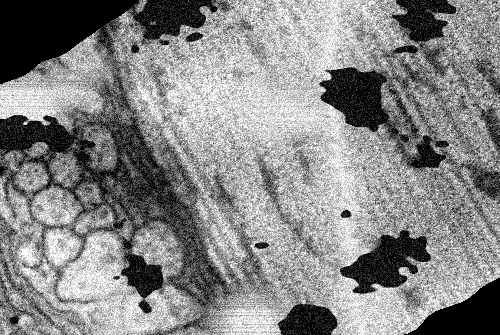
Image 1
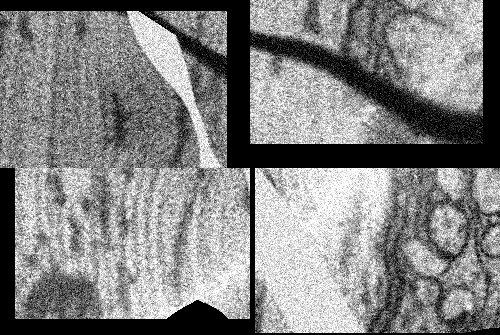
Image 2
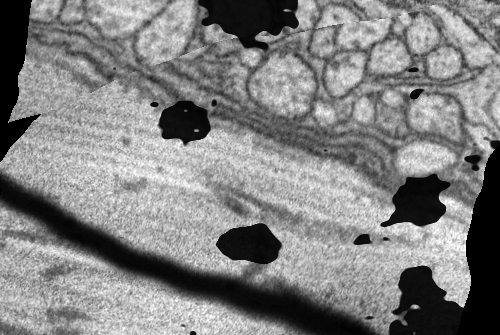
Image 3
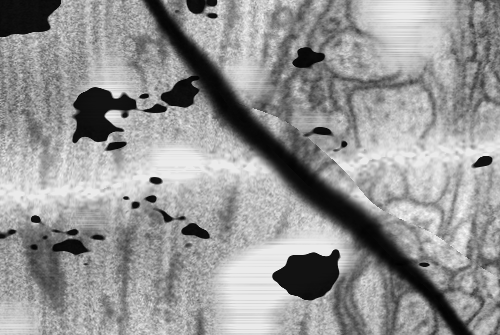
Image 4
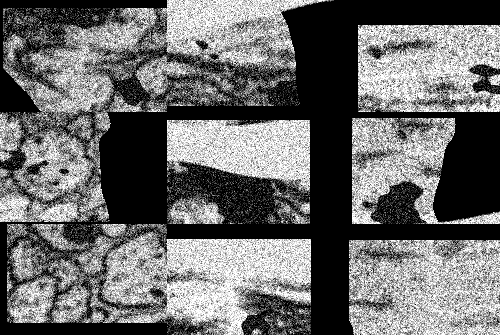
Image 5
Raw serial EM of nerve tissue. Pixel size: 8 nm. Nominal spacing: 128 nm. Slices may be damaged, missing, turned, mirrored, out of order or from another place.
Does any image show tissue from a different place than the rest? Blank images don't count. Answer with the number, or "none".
none

